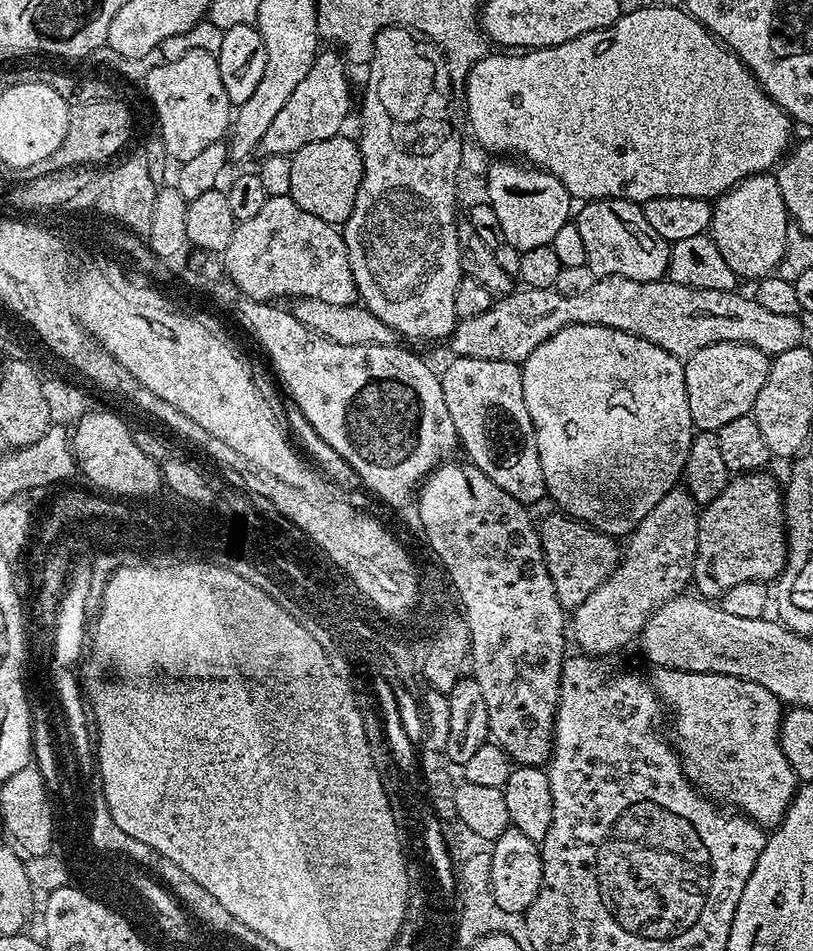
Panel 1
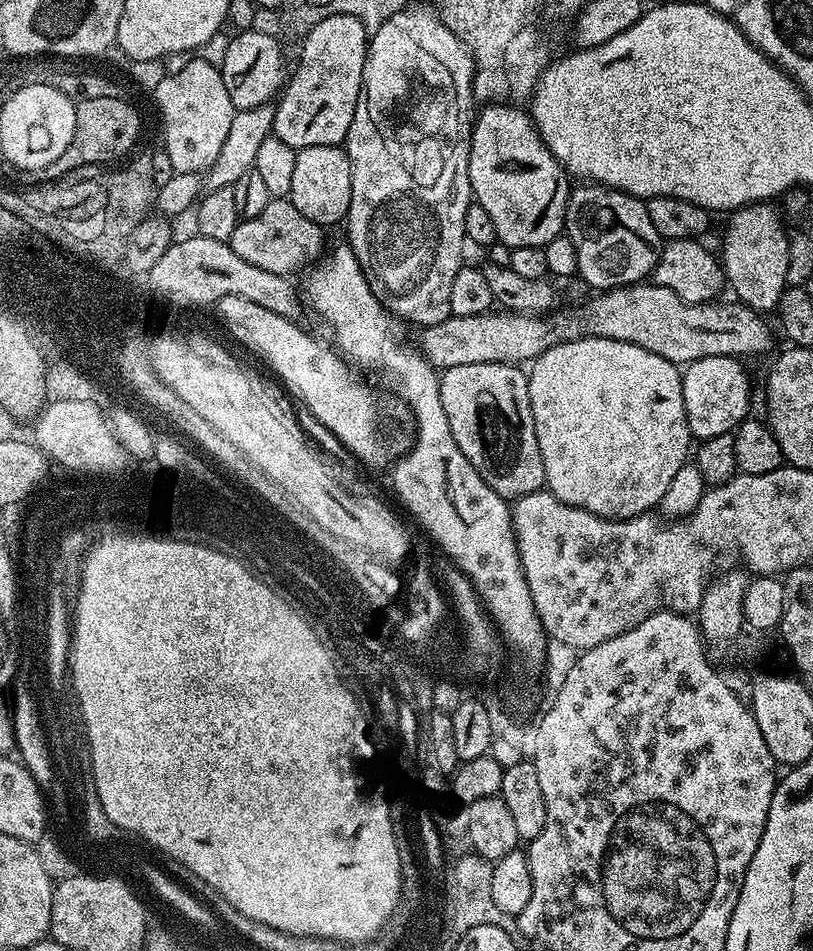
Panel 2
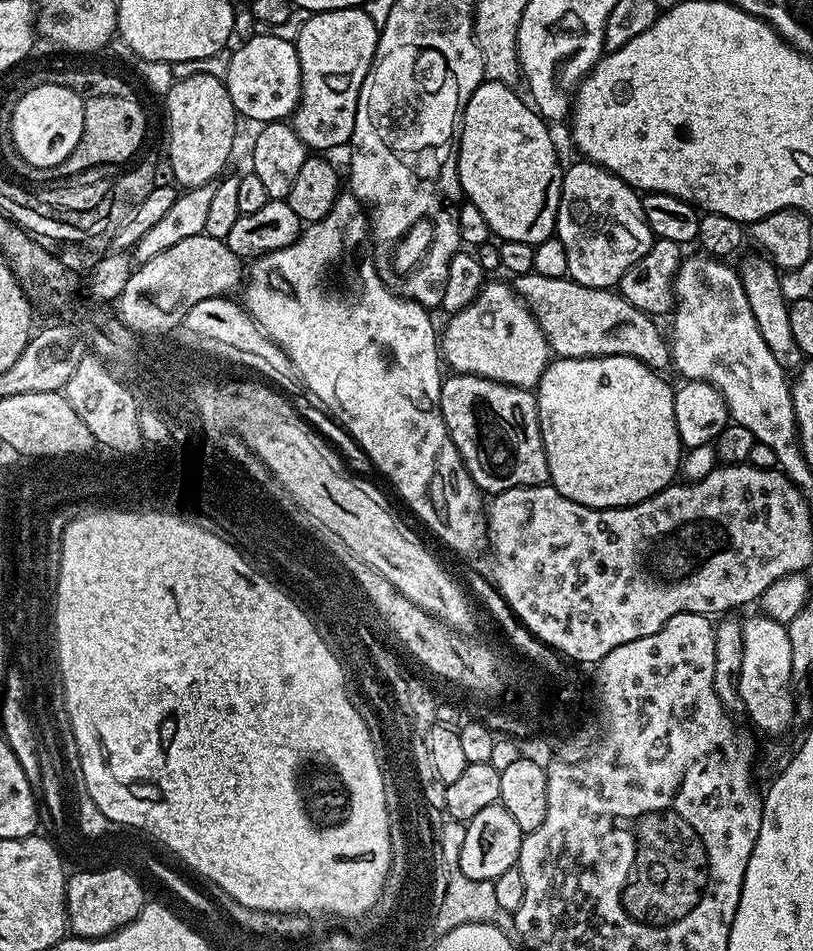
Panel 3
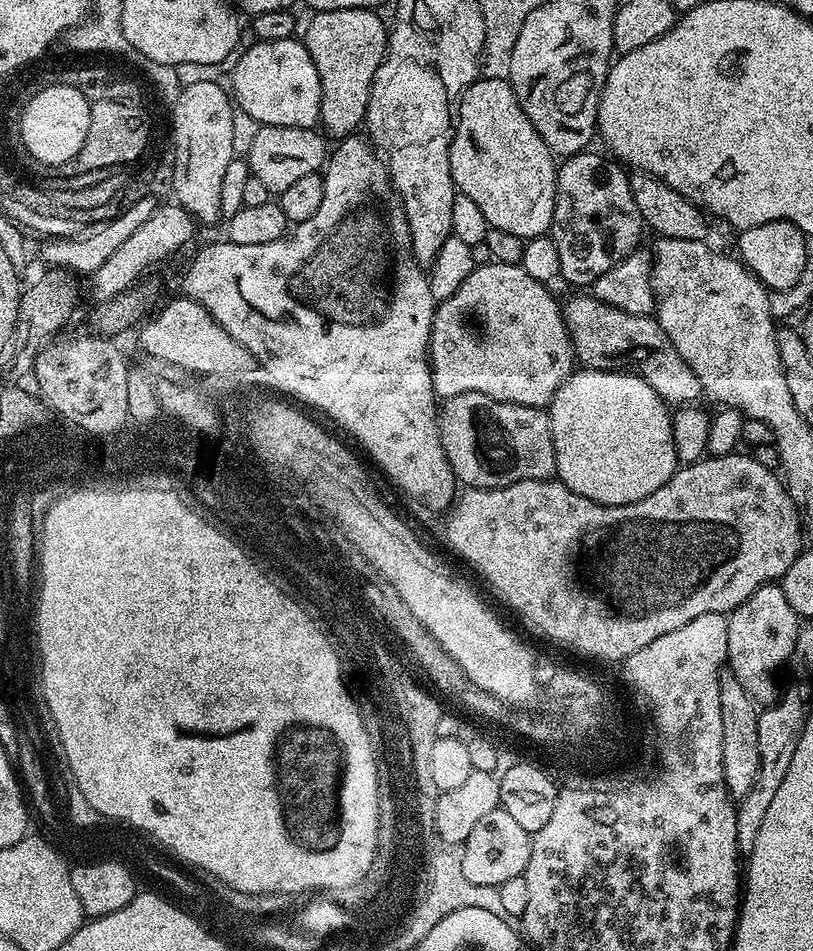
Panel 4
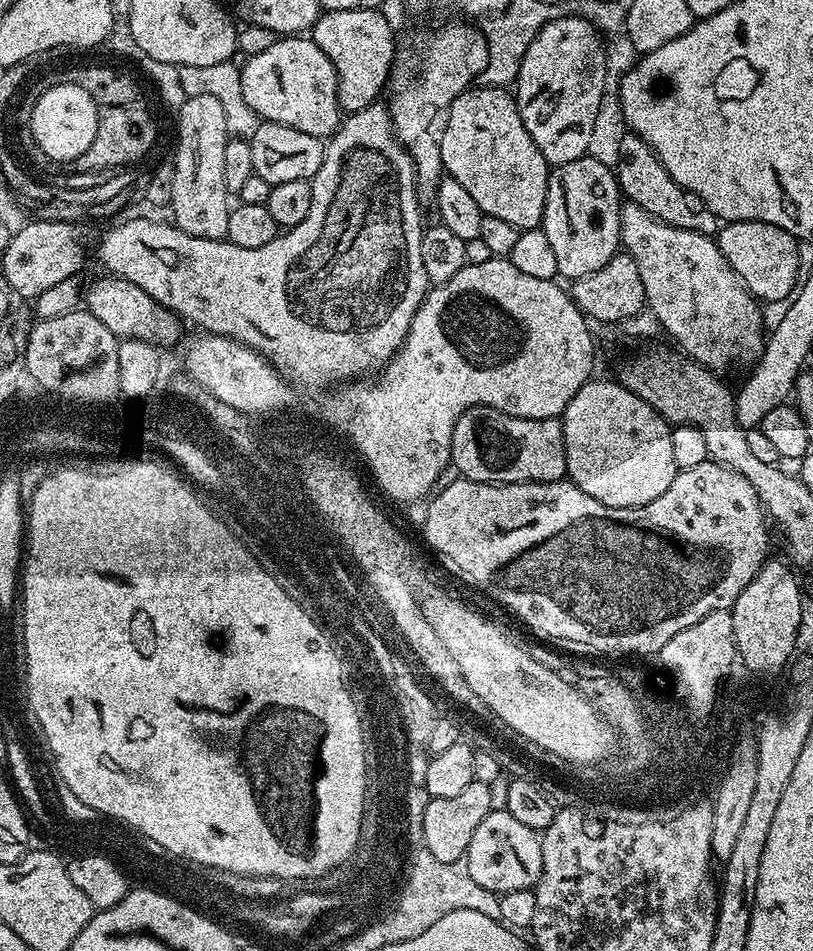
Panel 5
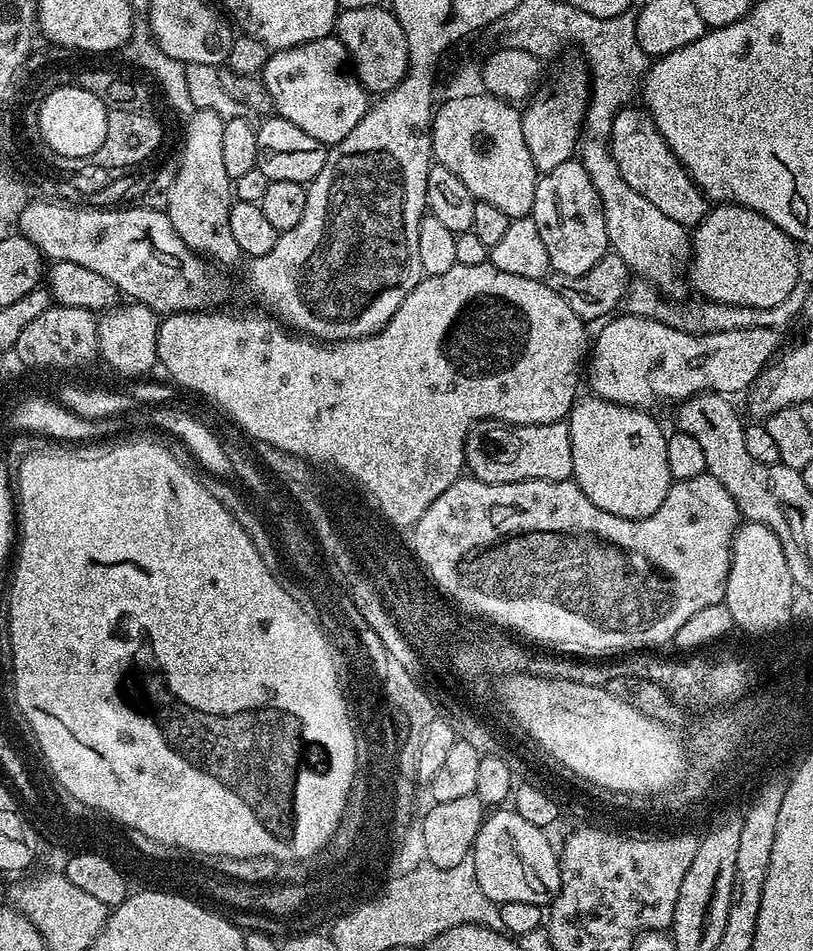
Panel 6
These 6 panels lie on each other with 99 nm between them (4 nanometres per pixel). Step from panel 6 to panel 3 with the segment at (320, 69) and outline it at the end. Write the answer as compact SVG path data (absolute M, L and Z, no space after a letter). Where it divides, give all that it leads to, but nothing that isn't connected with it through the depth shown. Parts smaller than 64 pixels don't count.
M252 36L228 60L228 73L222 79L228 87L237 113L248 120L260 120L261 125L284 122L300 105L302 70L298 50L284 36Z

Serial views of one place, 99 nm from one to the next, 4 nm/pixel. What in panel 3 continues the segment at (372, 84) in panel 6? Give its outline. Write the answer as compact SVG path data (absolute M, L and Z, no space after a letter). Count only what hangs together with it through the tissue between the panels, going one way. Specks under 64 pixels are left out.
M364 8L313 12L294 36L302 70L300 105L290 117L292 129L310 150L347 145L354 134L354 114L362 82L376 56L380 28Z

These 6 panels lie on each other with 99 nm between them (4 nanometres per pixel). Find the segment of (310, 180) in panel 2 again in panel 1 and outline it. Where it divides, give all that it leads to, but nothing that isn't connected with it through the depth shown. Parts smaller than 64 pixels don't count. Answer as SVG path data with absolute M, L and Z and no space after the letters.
M347 134L322 138L322 142L302 146L302 150L293 152L291 158L288 195L292 201L302 206L306 214L322 218L322 222L343 226L354 210L354 198L358 198L358 186L364 173L359 143Z

